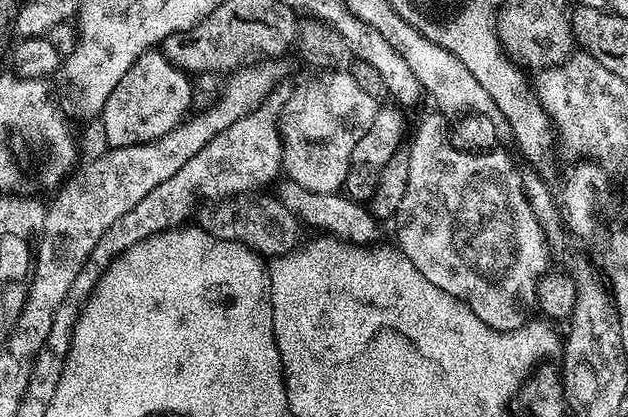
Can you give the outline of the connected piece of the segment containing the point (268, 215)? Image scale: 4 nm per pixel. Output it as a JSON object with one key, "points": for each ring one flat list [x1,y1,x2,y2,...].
{"points":[[266,194,255,195,238,195,235,199,224,199,221,203,218,203,213,211,202,216,199,220,200,227,206,231,207,234,211,234,217,239,229,239,232,242,240,242,244,246,249,247,255,253,265,258,279,257,283,254,287,254,290,251,296,249,301,240,301,232,303,232,302,225,299,218,289,211,289,208,285,208,283,204,279,202,278,197,265,196]]}

